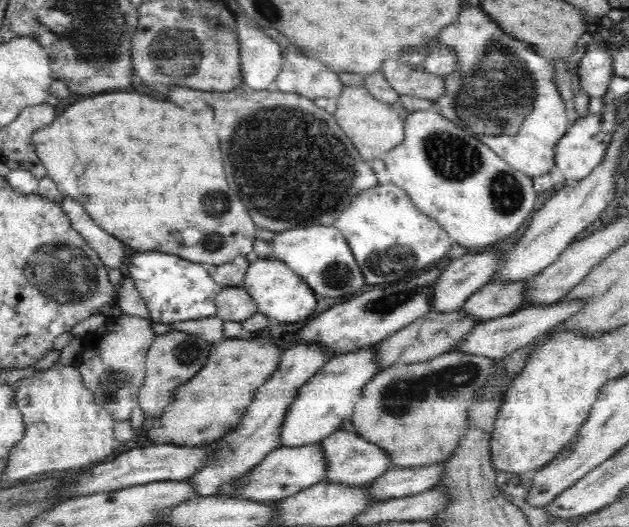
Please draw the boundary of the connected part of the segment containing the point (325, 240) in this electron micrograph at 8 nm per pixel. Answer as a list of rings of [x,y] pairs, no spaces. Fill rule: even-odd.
[[[310,225],[306,229],[292,228],[275,232],[270,245],[274,257],[286,263],[318,295],[347,299],[369,288],[348,242],[333,225]]]

